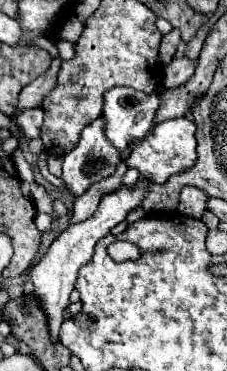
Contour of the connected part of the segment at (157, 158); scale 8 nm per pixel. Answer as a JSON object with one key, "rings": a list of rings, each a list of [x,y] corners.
{"rings":[[[175,118],[159,122],[145,140],[135,140],[133,146],[129,146],[127,166],[137,168],[141,176],[151,178],[157,184],[163,184],[169,176],[183,172],[185,168],[191,168],[195,164],[195,124],[189,118]]]}

